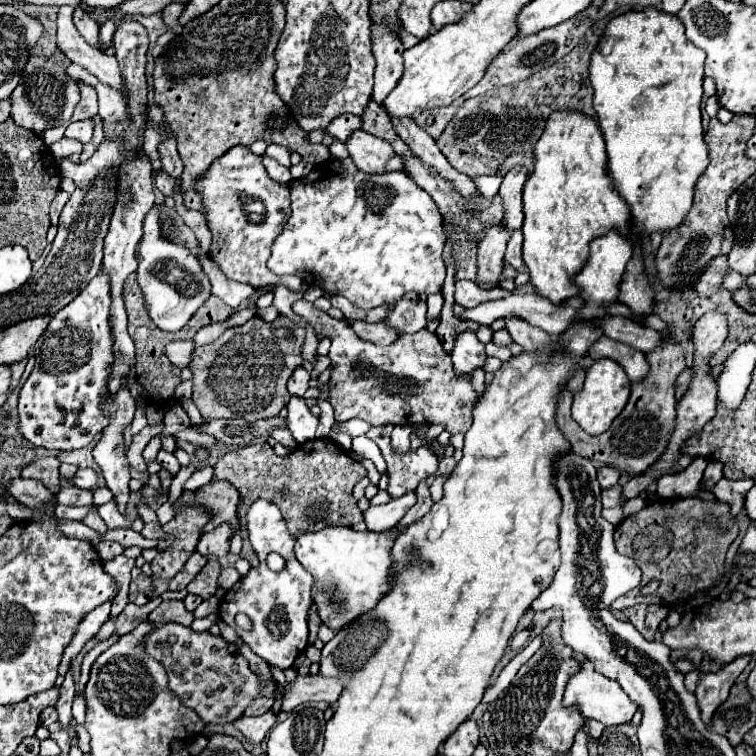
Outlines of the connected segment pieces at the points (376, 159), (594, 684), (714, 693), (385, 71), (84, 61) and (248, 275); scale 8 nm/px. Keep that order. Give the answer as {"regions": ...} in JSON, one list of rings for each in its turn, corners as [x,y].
{"regions":[[[[362,129],[354,131],[346,143],[352,161],[364,173],[388,173],[388,171],[404,171],[404,161],[394,153],[392,145],[384,139],[372,137]]],[[[582,667],[578,673],[574,673],[564,689],[564,707],[572,707],[576,705],[580,715],[586,719],[596,719],[600,723],[608,725],[620,725],[620,723],[628,723],[632,719],[632,715],[636,713],[636,703],[630,701],[630,697],[620,689],[618,681],[608,679],[606,675],[598,673],[592,667]]],[[[744,655],[744,657],[734,659],[732,663],[716,669],[716,671],[700,675],[694,697],[696,697],[698,709],[700,709],[700,719],[704,721],[706,727],[710,727],[714,711],[726,701],[736,677],[744,671],[744,667],[748,663],[750,663],[750,657]]],[[[370,25],[372,33],[372,55],[376,57],[376,73],[374,73],[374,91],[372,101],[384,107],[384,99],[398,85],[404,71],[404,45],[400,37],[388,25]]],[[[60,7],[58,13],[58,47],[60,51],[72,61],[82,67],[86,67],[92,75],[96,75],[106,85],[124,91],[120,81],[120,67],[116,65],[114,55],[106,55],[98,51],[96,47],[90,47],[78,29],[72,23],[72,11],[70,7]]],[[[242,145],[216,159],[206,175],[196,191],[204,197],[204,207],[208,209],[206,223],[212,231],[210,257],[220,265],[224,275],[252,287],[282,283],[292,291],[303,292],[302,279],[294,275],[276,276],[266,267],[270,247],[290,217],[290,189],[270,181],[262,157]]]]}

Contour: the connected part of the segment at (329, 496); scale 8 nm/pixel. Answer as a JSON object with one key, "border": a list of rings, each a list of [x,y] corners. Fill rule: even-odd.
{"border":[[[312,439],[312,441],[304,443],[304,445],[300,445],[296,451],[292,451],[288,457],[278,457],[268,443],[250,445],[250,447],[230,451],[224,457],[220,457],[218,463],[214,465],[214,477],[212,479],[214,481],[228,481],[238,489],[240,501],[242,501],[238,505],[238,519],[240,519],[242,541],[244,541],[240,557],[246,559],[252,567],[258,567],[258,557],[252,553],[252,545],[248,539],[246,527],[246,511],[256,499],[268,499],[274,505],[278,505],[278,509],[282,511],[282,517],[284,517],[284,521],[286,521],[292,535],[316,533],[316,531],[322,531],[328,525],[330,527],[334,527],[334,525],[350,527],[350,525],[362,521],[362,513],[360,513],[360,509],[356,505],[356,499],[352,497],[352,487],[364,477],[366,477],[366,469],[358,461],[352,461],[334,441],[330,441],[330,439]]]}

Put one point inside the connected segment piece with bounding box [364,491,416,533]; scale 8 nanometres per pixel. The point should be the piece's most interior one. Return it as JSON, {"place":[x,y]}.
{"place":[384,517]}

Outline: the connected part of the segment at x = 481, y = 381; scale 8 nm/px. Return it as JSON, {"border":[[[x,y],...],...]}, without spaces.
{"border":[[[480,368],[480,369],[476,369],[476,371],[474,371],[473,376],[472,376],[472,386],[475,389],[475,391],[477,392],[478,396],[482,396],[483,393],[486,390],[486,375],[485,375],[485,371]]]}

